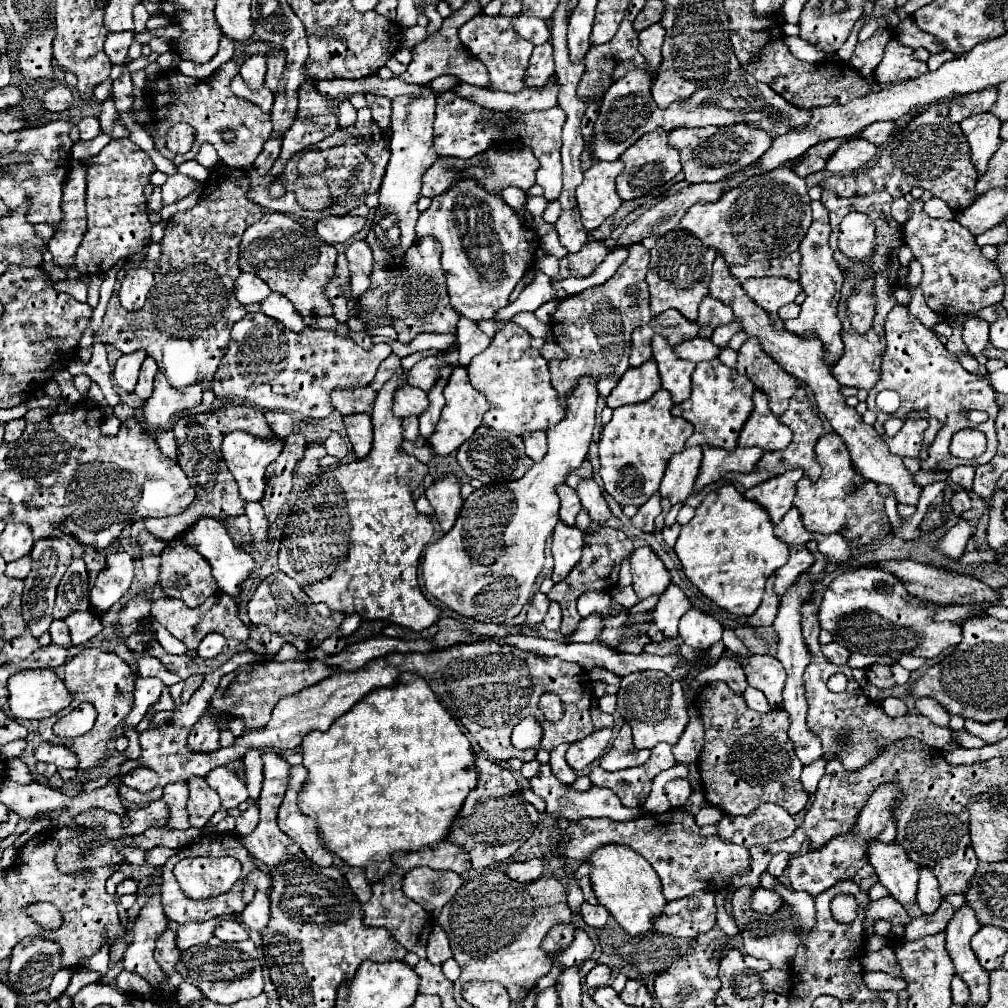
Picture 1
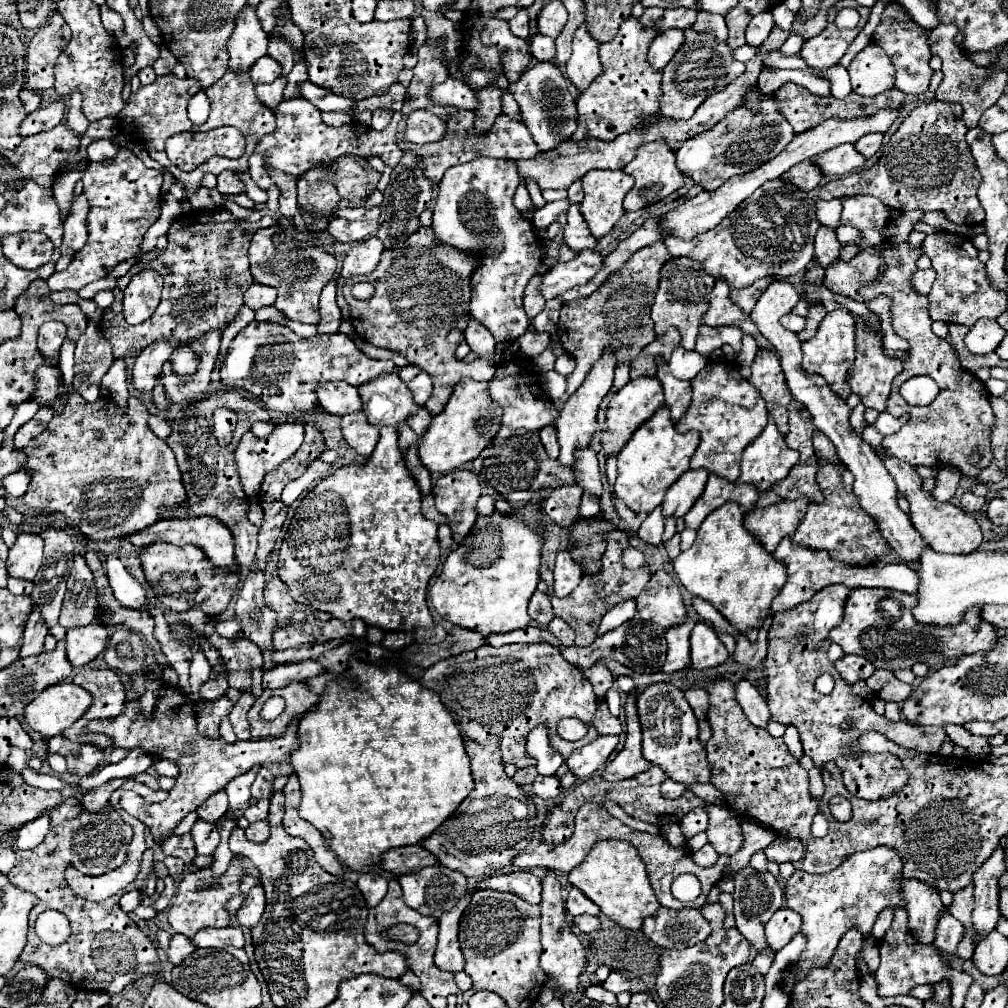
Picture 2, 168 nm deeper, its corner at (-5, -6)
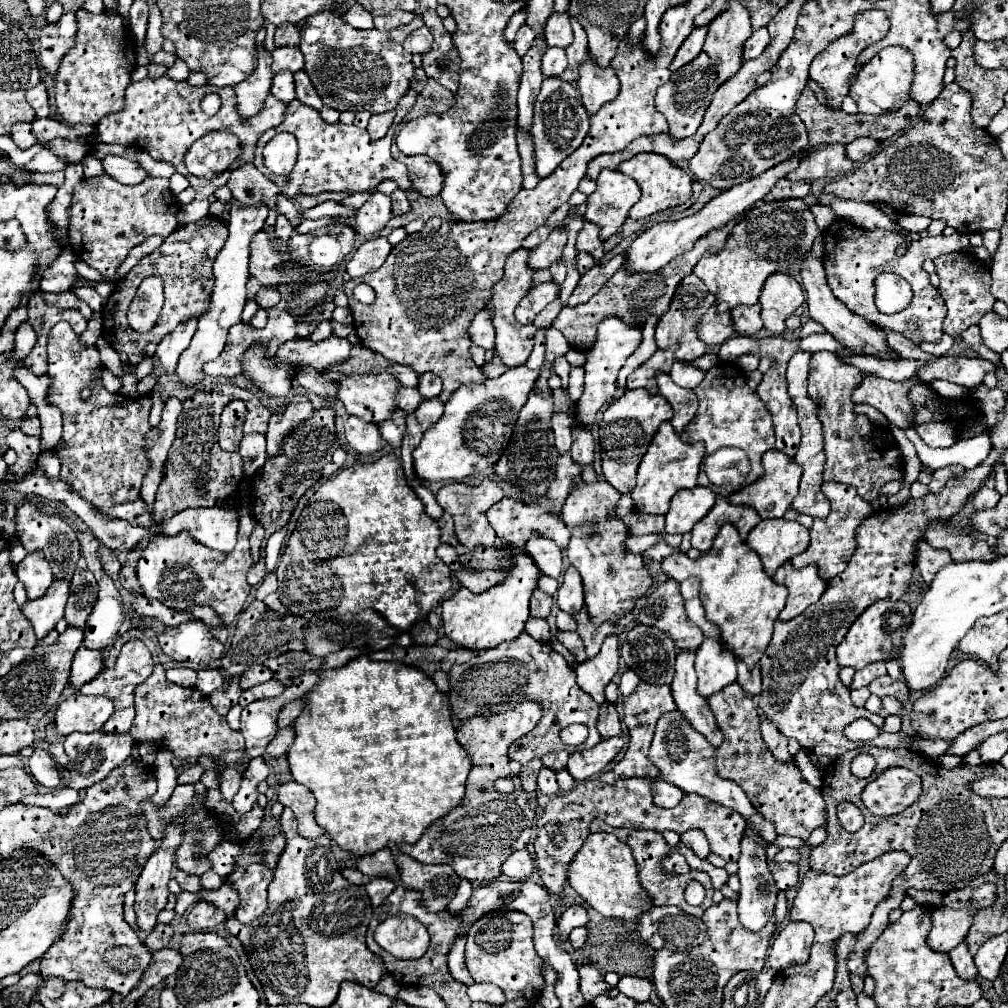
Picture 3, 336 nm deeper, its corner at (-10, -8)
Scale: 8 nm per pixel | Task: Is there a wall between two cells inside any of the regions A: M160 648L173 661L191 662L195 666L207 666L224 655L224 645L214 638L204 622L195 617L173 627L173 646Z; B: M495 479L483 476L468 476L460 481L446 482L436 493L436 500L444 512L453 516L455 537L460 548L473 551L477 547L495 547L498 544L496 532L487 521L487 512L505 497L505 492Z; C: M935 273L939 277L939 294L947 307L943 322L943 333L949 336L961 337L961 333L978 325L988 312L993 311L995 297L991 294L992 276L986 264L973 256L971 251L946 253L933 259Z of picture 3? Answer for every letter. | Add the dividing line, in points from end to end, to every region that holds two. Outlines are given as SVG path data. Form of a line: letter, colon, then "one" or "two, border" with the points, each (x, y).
A: one
B: one
C: one

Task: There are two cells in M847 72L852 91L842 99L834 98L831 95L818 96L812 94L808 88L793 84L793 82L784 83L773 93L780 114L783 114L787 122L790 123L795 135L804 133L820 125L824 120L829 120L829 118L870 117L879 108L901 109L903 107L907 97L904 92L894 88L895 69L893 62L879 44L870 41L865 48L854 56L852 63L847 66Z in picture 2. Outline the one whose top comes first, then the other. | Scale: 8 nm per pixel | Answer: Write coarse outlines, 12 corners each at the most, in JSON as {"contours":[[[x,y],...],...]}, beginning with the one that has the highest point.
{"contours":[[[870,41],[847,66],[852,91],[875,97],[894,88],[895,69]],[[784,85],[773,93],[794,134],[829,118],[870,117],[879,108],[901,109],[904,92],[875,97],[856,91],[839,99]]]}

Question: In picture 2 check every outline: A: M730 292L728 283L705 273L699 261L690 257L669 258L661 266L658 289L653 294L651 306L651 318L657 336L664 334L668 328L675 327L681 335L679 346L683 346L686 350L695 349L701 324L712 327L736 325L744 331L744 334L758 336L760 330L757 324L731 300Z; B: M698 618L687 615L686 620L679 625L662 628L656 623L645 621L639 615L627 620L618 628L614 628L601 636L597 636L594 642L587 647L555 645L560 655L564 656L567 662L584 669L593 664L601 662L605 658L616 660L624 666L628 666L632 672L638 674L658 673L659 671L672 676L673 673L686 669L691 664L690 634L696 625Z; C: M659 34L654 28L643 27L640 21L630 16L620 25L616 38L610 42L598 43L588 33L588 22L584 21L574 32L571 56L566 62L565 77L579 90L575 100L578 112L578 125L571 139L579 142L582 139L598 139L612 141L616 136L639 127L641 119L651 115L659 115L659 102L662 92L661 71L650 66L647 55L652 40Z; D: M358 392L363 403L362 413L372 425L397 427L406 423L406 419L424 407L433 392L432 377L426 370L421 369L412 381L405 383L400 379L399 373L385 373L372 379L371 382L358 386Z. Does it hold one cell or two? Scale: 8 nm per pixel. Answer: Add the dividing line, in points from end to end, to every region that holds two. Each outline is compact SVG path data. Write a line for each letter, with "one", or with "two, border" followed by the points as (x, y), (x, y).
A: two, border (716, 279), (711, 289), (708, 307), (700, 318), (701, 323)
B: two, border (665, 628), (666, 657), (661, 668), (662, 670)
C: two, border (600, 43), (598, 59), (602, 67), (601, 71), (581, 93)
D: two, border (407, 383), (407, 387), (412, 392), (413, 399), (422, 407)

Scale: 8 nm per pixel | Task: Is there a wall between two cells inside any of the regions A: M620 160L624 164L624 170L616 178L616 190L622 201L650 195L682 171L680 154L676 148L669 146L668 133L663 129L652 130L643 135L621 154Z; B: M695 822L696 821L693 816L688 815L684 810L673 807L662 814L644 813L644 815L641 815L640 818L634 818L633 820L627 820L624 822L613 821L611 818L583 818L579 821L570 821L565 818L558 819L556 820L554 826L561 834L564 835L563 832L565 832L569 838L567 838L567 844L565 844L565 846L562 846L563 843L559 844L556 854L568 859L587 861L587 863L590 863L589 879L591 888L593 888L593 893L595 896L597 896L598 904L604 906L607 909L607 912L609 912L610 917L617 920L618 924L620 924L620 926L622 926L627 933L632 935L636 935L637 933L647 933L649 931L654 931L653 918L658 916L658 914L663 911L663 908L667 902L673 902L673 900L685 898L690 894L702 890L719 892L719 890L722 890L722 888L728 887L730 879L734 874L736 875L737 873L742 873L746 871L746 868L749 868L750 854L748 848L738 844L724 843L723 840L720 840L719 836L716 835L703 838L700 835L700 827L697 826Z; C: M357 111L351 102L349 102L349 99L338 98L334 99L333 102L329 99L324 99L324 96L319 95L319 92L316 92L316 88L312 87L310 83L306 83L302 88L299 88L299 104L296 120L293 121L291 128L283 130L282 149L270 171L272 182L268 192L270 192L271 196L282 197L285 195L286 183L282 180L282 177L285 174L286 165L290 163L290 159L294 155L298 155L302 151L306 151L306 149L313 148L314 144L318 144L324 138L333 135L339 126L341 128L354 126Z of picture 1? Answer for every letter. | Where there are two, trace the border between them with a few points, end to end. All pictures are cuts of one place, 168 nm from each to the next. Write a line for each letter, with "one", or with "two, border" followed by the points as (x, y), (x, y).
A: one
B: two, border (586, 860), (600, 845), (607, 843), (629, 845), (658, 875), (661, 893), (667, 901)
C: two, border (343, 98), (335, 107), (335, 118), (338, 126)

